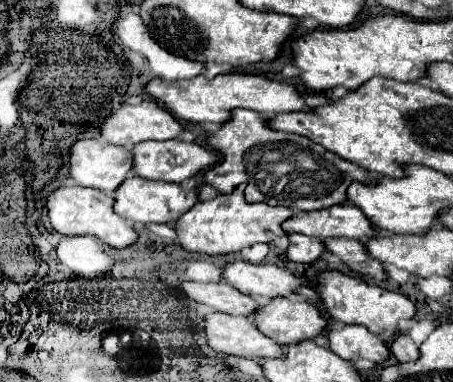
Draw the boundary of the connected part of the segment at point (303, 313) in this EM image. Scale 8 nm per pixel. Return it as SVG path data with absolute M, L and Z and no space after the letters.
M290 298L270 300L252 316L252 322L280 346L314 340L326 328L326 320L314 304Z

